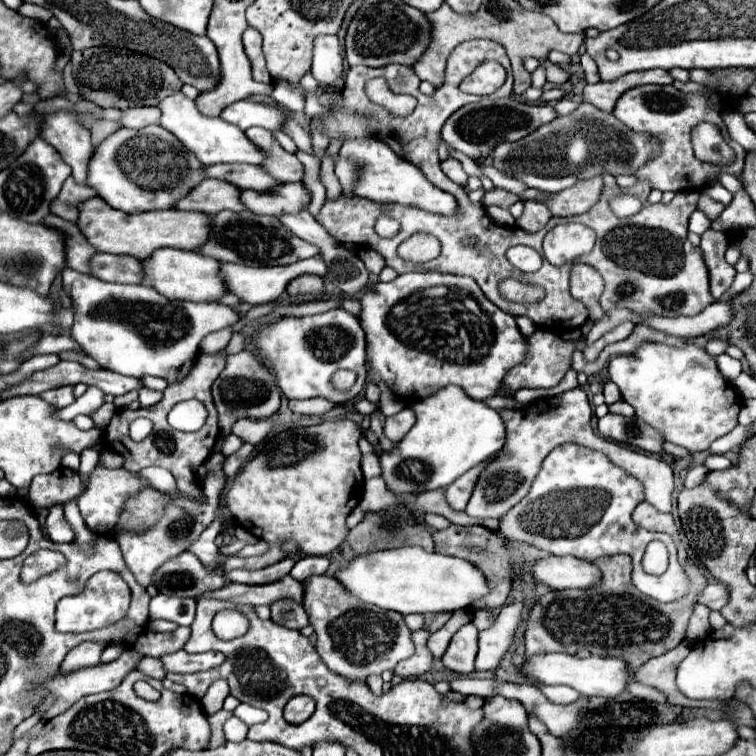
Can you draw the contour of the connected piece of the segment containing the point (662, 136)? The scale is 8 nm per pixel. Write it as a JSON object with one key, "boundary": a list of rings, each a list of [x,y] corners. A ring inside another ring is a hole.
{"boundary":[[[638,85],[632,87],[630,91],[626,91],[614,107],[614,117],[620,119],[628,129],[636,131],[636,133],[648,133],[650,137],[656,137],[660,143],[658,155],[654,159],[650,159],[650,163],[646,163],[644,167],[640,167],[634,175],[636,177],[644,177],[652,183],[654,189],[660,191],[686,191],[686,189],[702,189],[706,183],[714,181],[718,173],[732,173],[738,175],[742,171],[744,165],[744,157],[746,153],[742,151],[742,147],[738,143],[734,143],[728,137],[726,125],[720,117],[718,111],[714,111],[710,107],[710,97],[706,95],[686,95],[682,91],[678,91],[674,85]],[[698,123],[714,123],[716,127],[720,127],[722,137],[726,139],[726,143],[734,149],[736,159],[730,165],[710,165],[704,163],[700,159],[694,157],[692,153],[692,145],[690,145],[690,129]]]}

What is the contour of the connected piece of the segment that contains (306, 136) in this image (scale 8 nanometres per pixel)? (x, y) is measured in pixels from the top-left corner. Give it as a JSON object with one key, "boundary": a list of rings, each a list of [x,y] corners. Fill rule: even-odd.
{"boundary":[[[290,119],[284,123],[282,131],[286,135],[290,135],[294,139],[294,143],[298,145],[298,149],[306,151],[306,153],[312,153],[312,139],[310,139],[310,133],[306,129],[302,129],[300,125],[294,125]]]}

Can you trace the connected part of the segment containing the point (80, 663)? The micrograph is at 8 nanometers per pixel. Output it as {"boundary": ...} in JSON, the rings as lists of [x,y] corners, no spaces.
{"boundary":[[[84,641],[78,647],[74,647],[66,659],[62,661],[62,671],[74,671],[80,667],[90,667],[90,665],[98,665],[100,663],[100,653],[102,653],[102,643],[94,643],[94,641]]]}

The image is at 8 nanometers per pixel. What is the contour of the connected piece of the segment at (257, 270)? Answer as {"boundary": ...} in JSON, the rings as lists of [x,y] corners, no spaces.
{"boundary":[[[320,255],[292,263],[292,265],[284,265],[284,267],[250,267],[250,265],[242,265],[242,263],[222,263],[220,267],[220,277],[228,289],[228,293],[236,295],[242,303],[250,303],[250,305],[260,305],[260,303],[270,303],[276,301],[282,291],[286,289],[288,281],[292,281],[298,275],[304,273],[314,273],[324,277],[326,275],[326,263]]]}

